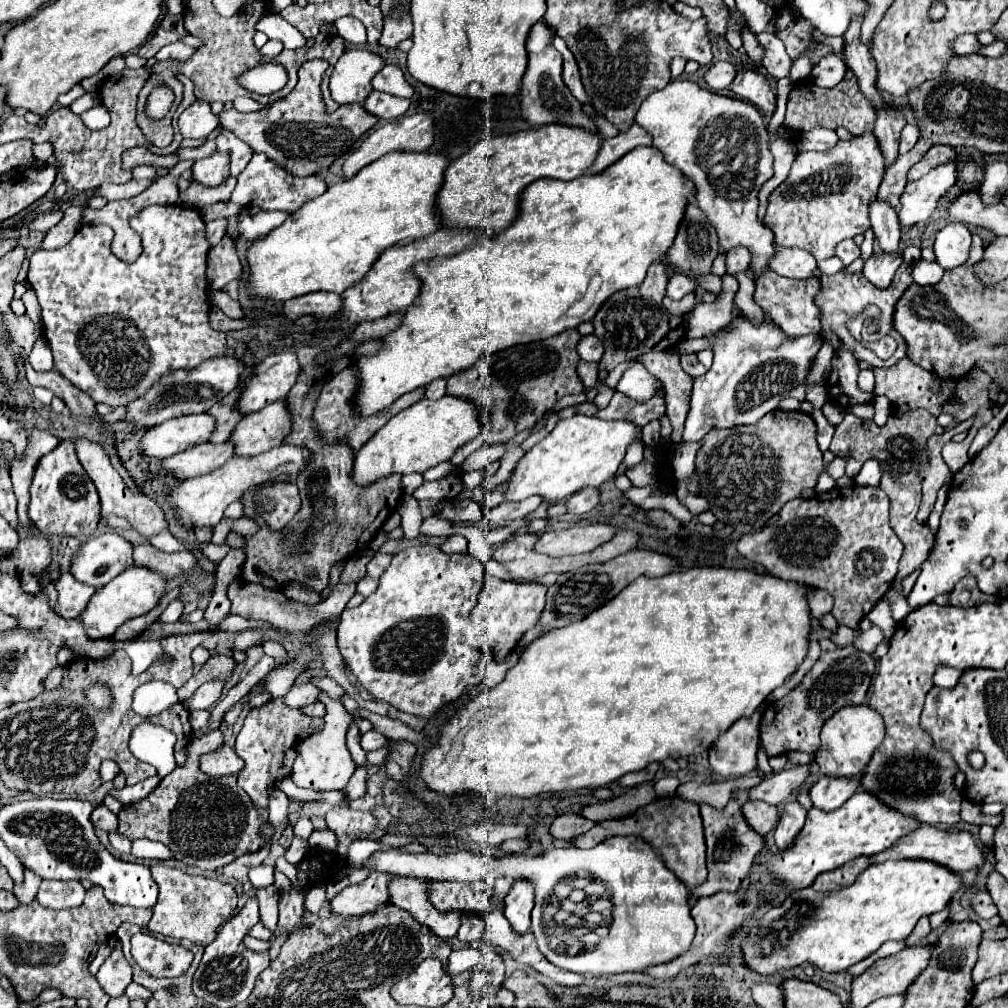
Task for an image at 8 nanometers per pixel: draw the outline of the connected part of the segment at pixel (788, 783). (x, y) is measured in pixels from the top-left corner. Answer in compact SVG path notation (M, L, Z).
M803 764L803 766L793 766L787 770L781 770L777 774L773 774L771 778L765 776L765 780L759 786L749 790L749 798L779 806L789 800L793 790L801 788L801 784L807 780L809 774L811 774L811 764Z

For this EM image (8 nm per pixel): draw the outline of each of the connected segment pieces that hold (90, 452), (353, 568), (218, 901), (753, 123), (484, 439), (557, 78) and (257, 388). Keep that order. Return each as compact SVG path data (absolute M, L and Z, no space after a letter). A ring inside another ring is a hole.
M77 438L75 440L75 452L77 452L77 458L79 458L81 466L85 468L85 472L89 474L89 478L97 486L97 492L99 492L99 498L101 498L101 526L105 526L107 516L117 514L117 516L125 518L135 532L139 532L141 536L147 536L147 538L167 530L165 514L157 506L157 502L149 496L145 496L145 494L135 494L133 490L129 490L125 486L125 482L121 482L121 476L117 474L117 470L113 470L111 462L109 462L109 456L105 454L105 450L99 444L95 444L87 438Z
M365 550L361 552L359 556L355 558L349 558L347 560L347 566L345 566L345 574L341 578L341 582L337 584L337 588L329 594L329 598L323 602L323 604L317 604L313 608L305 606L305 604L299 604L299 602L291 602L283 596L281 590L267 590L265 586L261 584L241 584L241 582L233 582L229 584L229 600L233 604L231 612L243 616L243 618L249 618L249 620L263 620L263 622L269 622L273 626L279 626L279 628L287 628L289 632L305 632L309 630L311 626L319 624L319 622L325 622L329 618L335 618L339 616L343 610L345 610L345 604L349 602L349 598L355 594L355 582L359 578L363 578L365 574L365 566L367 562L373 558L373 552L371 550Z
M159 862L151 864L151 876L159 886L159 898L147 924L151 932L159 932L171 938L187 938L195 944L207 946L209 942L213 942L219 928L231 918L237 908L237 892L233 890L233 886L217 882L213 878L191 876Z
M691 80L669 82L663 90L653 92L637 112L637 124L643 126L653 136L653 146L663 150L665 162L679 168L697 186L697 204L705 212L711 226L717 230L719 246L723 250L743 246L751 252L749 272L759 278L769 272L769 260L775 256L775 236L757 218L759 210L759 190L773 176L773 156L767 148L767 130L761 112L739 98L727 98L701 88Z
M565 330L553 338L541 342L529 342L511 346L507 350L481 356L469 370L461 370L447 380L447 394L471 398L481 404L483 416L483 432L457 448L449 458L451 464L463 464L473 452L487 444L503 444L511 440L515 434L531 428L547 410L551 410L563 396L583 394L583 380L577 376L575 366L579 362L577 356L577 338L581 338L579 330Z
M539 20L527 38L527 54L529 54L529 64L523 74L521 82L521 108L523 108L523 118L529 120L531 126L541 126L545 122L561 122L561 124L573 124L573 126L585 126L587 130L597 130L593 120L589 120L581 112L581 102L573 98L569 88L563 84L561 78L561 68L563 68L563 58L561 54L553 48L553 38L555 32L549 28L545 20Z
M281 352L267 356L255 366L251 378L241 378L243 394L237 408L243 414L265 408L271 402L283 400L301 374L301 364L293 352Z

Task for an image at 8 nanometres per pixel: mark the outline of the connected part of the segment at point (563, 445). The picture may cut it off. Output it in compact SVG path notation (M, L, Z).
M583 414L559 420L557 426L519 460L505 500L523 500L539 494L545 500L555 502L583 490L585 486L599 488L615 476L627 448L639 440L641 426L629 420L601 420L597 416Z

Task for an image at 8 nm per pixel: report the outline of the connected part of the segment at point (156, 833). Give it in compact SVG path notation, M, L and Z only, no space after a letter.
M221 730L191 740L187 748L187 764L183 768L175 768L165 776L145 800L121 808L117 834L129 840L147 838L163 842L177 860L201 870L217 870L243 854L257 852L263 846L261 836L257 834L261 818L251 798L237 786L235 776L213 778L199 768L199 758L221 744Z

